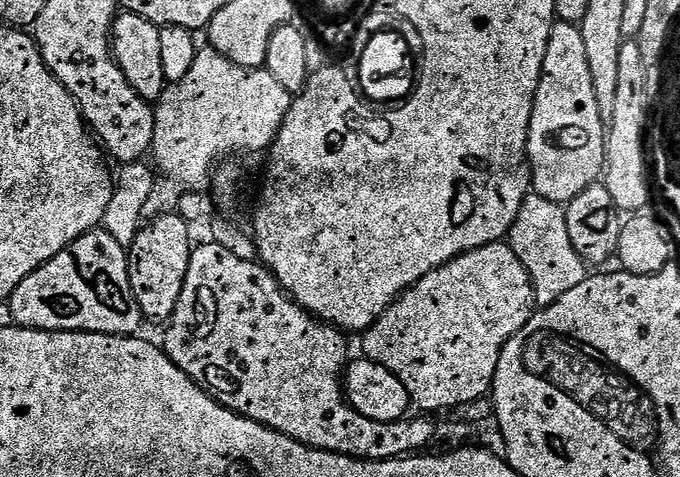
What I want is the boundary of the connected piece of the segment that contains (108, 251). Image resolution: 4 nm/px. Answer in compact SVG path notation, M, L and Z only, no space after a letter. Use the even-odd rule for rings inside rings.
M103 227L92 229L20 283L10 301L12 316L16 319L13 321L19 327L37 328L43 332L97 332L107 336L136 336L140 323L145 323L146 317L132 289L129 259L129 249L120 245L113 232Z

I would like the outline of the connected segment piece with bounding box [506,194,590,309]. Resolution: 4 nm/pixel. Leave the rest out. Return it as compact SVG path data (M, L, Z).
M530 194L524 199L522 210L518 212L518 218L506 237L514 254L518 254L518 262L522 262L522 266L526 266L530 274L537 309L548 308L558 302L562 294L574 290L578 282L587 280L590 275L589 265L584 263L578 250L574 248L574 242L570 240L564 209L565 205L555 204L550 198Z

